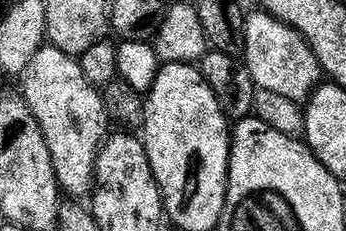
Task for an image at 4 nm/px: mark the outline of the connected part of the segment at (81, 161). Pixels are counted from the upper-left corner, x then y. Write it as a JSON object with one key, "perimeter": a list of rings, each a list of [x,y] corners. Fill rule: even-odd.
{"perimeter":[[[50,45],[41,46],[37,53],[33,53],[29,65],[25,65],[21,82],[23,100],[29,105],[33,117],[37,117],[41,133],[45,133],[45,145],[49,145],[53,169],[60,188],[71,197],[90,196],[95,185],[95,155],[98,154],[99,147],[109,131],[109,120],[107,111],[103,108],[100,88],[94,87],[89,77],[81,73],[81,65],[76,56],[67,55],[61,49]]]}

